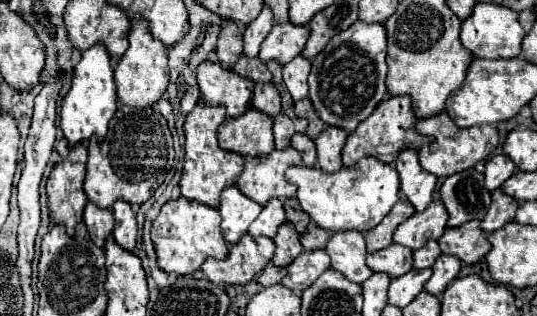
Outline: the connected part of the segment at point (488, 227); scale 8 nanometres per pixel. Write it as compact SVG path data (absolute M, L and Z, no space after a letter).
M501 189L493 191L491 197L493 197L493 203L491 203L487 215L481 221L481 229L485 233L493 233L493 231L501 229L503 225L507 225L509 221L513 221L515 211L519 207L519 203L513 197L505 195Z

